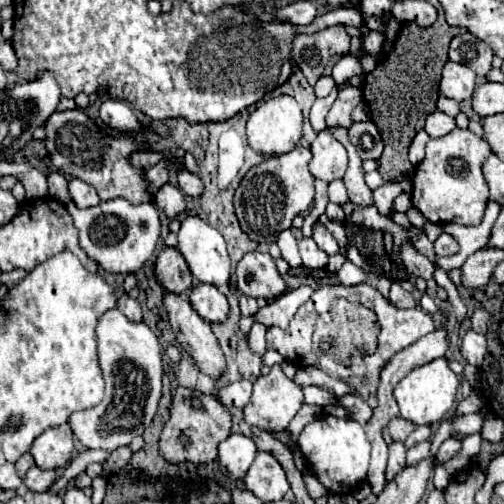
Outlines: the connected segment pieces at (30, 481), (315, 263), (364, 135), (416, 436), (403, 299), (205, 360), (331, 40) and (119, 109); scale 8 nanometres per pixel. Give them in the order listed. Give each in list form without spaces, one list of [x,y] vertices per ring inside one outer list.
[[[30,467],[28,473],[26,473],[26,487],[30,491],[38,491],[38,493],[44,493],[44,491],[50,491],[52,483],[58,479],[58,471],[56,469],[40,469],[40,467]]]
[[[300,239],[298,241],[302,263],[308,269],[324,269],[328,265],[328,255],[314,243],[314,239]]]
[[[352,123],[348,137],[362,161],[378,159],[382,155],[382,137],[374,123]]]
[[[416,427],[416,431],[410,433],[410,437],[408,437],[408,447],[430,441],[430,439],[432,439],[432,427]]]
[[[392,283],[388,301],[390,301],[392,305],[396,305],[398,309],[412,309],[412,307],[416,307],[416,299],[414,299],[414,295],[408,293],[408,291],[404,291],[398,283]]]
[[[164,293],[164,307],[166,307],[166,311],[168,311],[170,325],[172,325],[172,329],[174,329],[174,335],[176,335],[176,339],[178,339],[178,343],[180,343],[182,349],[188,351],[188,355],[196,361],[198,369],[200,369],[204,375],[212,377],[212,379],[220,377],[220,373],[224,373],[224,369],[226,369],[226,359],[224,359],[224,353],[222,353],[222,349],[220,349],[220,345],[218,345],[216,335],[214,335],[212,329],[210,329],[210,323],[204,321],[204,319],[192,309],[190,301],[188,301],[184,295]]]
[[[334,25],[312,35],[296,35],[292,57],[310,85],[322,77],[326,65],[336,55],[346,55],[350,49],[350,35],[344,25]]]
[[[104,99],[100,105],[100,119],[118,131],[140,131],[140,123],[130,111],[130,107],[120,99]]]

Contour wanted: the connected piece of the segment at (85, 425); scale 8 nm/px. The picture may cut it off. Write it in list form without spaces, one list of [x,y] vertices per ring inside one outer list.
[[[118,309],[106,311],[96,327],[98,333],[98,357],[102,375],[106,381],[104,401],[92,409],[76,411],[70,417],[72,433],[86,449],[102,449],[112,453],[118,447],[130,445],[136,435],[142,435],[150,427],[158,401],[162,397],[162,349],[156,333],[146,323],[128,321]]]

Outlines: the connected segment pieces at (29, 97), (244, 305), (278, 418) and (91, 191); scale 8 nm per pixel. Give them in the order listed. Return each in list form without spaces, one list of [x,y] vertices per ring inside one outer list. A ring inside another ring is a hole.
[[[42,69],[36,73],[32,81],[16,83],[12,89],[8,89],[6,99],[12,101],[32,101],[36,105],[36,113],[28,121],[28,129],[36,129],[44,125],[44,121],[58,109],[58,103],[62,99],[60,85],[50,69]]]
[[[240,295],[240,311],[242,311],[242,317],[248,317],[248,315],[254,315],[258,311],[258,303],[254,297],[244,297]]]
[[[274,365],[268,375],[256,379],[252,399],[244,407],[244,421],[260,429],[284,429],[302,405],[302,387]]]
[[[76,177],[70,179],[70,197],[72,201],[80,207],[80,209],[86,209],[86,207],[94,207],[100,203],[98,195],[96,195],[96,189]]]

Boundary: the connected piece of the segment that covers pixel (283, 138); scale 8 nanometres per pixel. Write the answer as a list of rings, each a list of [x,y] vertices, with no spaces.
[[[280,95],[280,97],[260,101],[248,117],[246,137],[248,137],[250,147],[258,153],[264,153],[264,155],[290,153],[302,137],[302,111],[300,111],[296,99],[290,95]]]

